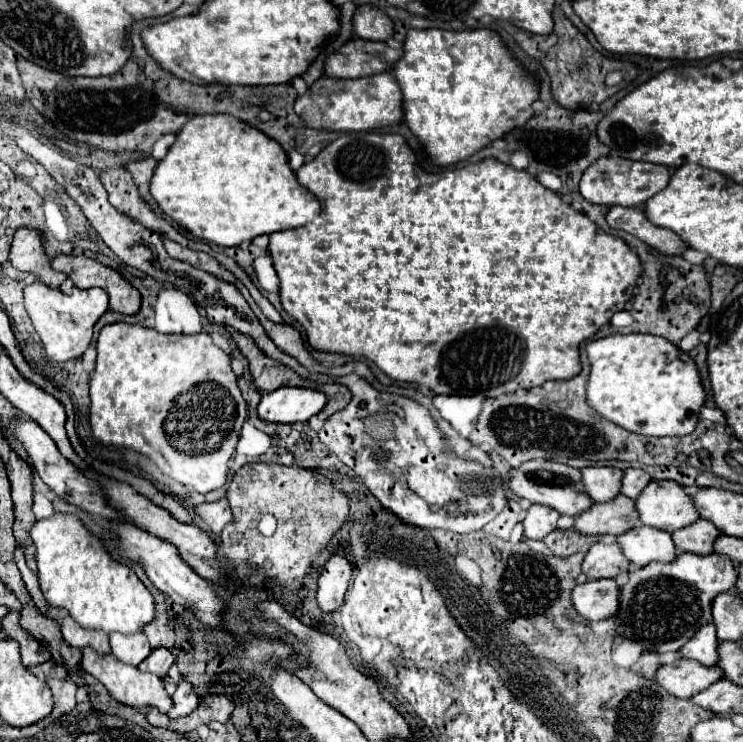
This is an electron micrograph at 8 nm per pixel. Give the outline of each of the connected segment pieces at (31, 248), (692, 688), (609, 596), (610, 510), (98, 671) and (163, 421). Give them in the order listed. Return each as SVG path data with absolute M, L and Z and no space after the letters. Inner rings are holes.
M18 229L12 241L10 249L10 263L14 269L38 277L44 285L50 285L54 289L60 287L60 283L66 279L64 273L58 273L50 267L50 259L46 257L40 235L34 229Z
M678 659L670 665L662 665L654 679L662 689L666 689L670 695L678 699L688 699L708 685L722 679L722 671L716 667L704 667L698 661L690 659Z
M596 579L574 587L572 605L588 623L608 619L618 609L618 585L614 579Z
M618 495L606 503L594 503L574 517L572 529L582 535L622 535L638 523L634 501Z
M86 649L82 653L82 669L90 675L94 675L110 693L112 699L120 701L122 705L128 705L128 707L134 707L138 711L148 711L150 707L158 709L160 713L168 713L172 709L172 699L166 695L164 691L164 683L160 677L156 675L150 675L150 673L140 673L136 667L132 665L126 665L126 663L120 663L120 661L114 661L112 655L106 655L106 657L100 657L98 653L94 653L92 649Z
M112 323L100 331L96 349L98 359L90 381L92 435L106 447L132 449L144 455L188 491L208 493L222 487L226 483L228 459L234 455L238 433L246 419L246 401L228 355L212 343L212 337L206 333L162 335L140 325Z

